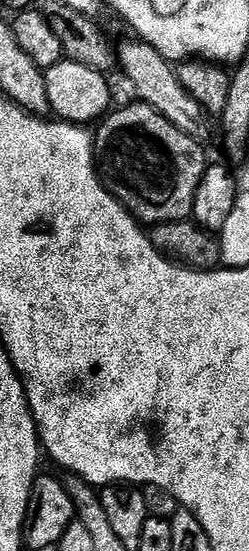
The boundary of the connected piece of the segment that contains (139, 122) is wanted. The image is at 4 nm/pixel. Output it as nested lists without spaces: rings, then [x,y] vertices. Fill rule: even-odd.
[[[136,101],[134,105],[123,106],[120,110],[112,109],[98,123],[99,131],[94,131],[95,164],[103,187],[144,227],[152,228],[190,219],[193,196],[197,196],[197,184],[201,184],[201,176],[205,176],[209,165],[207,154],[199,147],[202,145],[196,139],[181,132],[181,128],[169,124],[169,120],[161,116],[161,112],[145,102]]]

